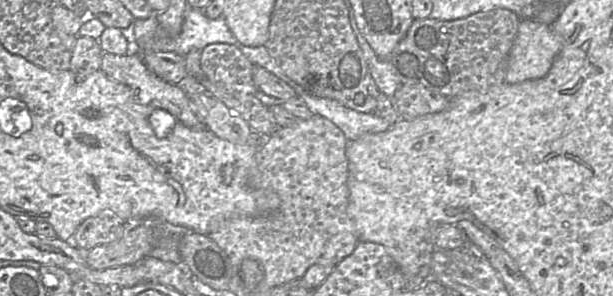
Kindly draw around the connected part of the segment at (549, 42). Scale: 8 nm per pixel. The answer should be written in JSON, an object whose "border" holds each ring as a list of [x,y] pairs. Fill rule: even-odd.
{"border":[[[521,19],[517,35],[508,55],[505,82],[518,84],[526,80],[539,79],[546,76],[561,48],[562,41],[553,33],[551,26],[531,19]]]}

